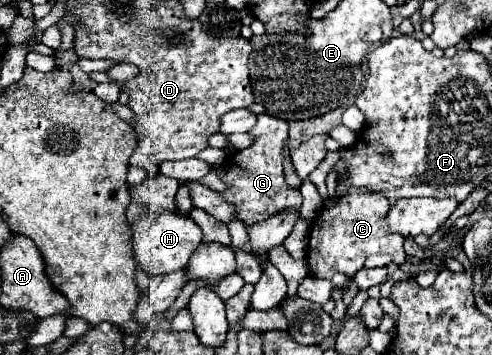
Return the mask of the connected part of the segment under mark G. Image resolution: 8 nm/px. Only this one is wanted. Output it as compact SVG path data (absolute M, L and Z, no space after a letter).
M261 114L251 132L255 134L253 146L233 154L227 160L227 184L231 188L223 194L223 198L237 208L239 220L243 220L247 224L255 224L259 220L265 220L285 208L299 208L301 206L299 190L291 190L283 178L287 120L273 118L269 114Z

